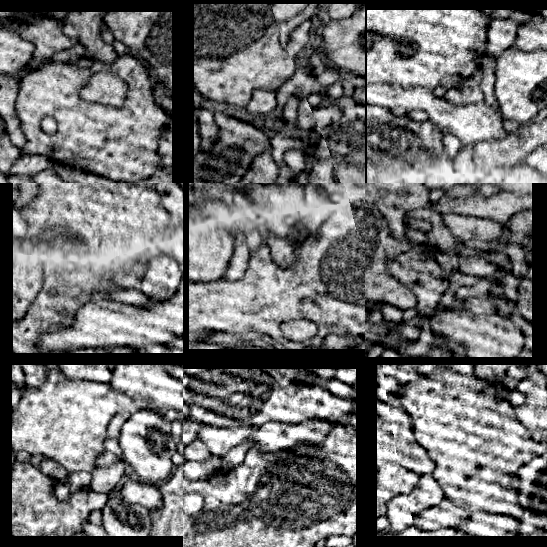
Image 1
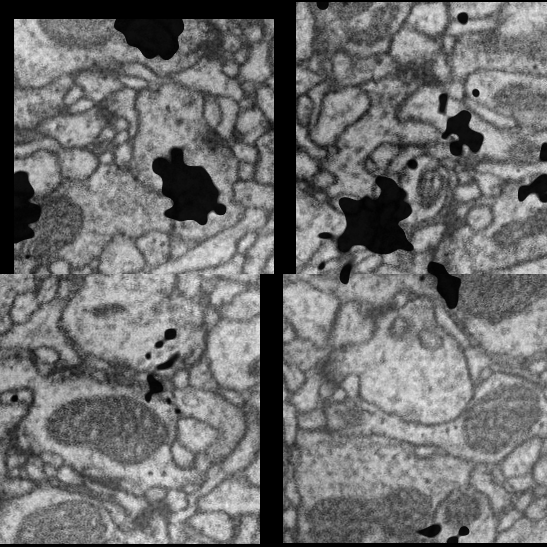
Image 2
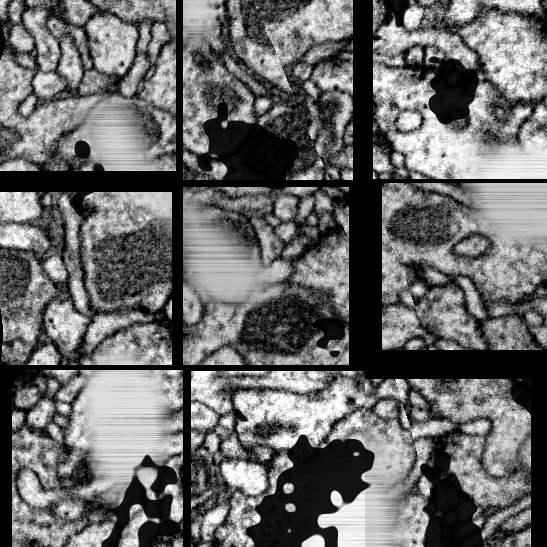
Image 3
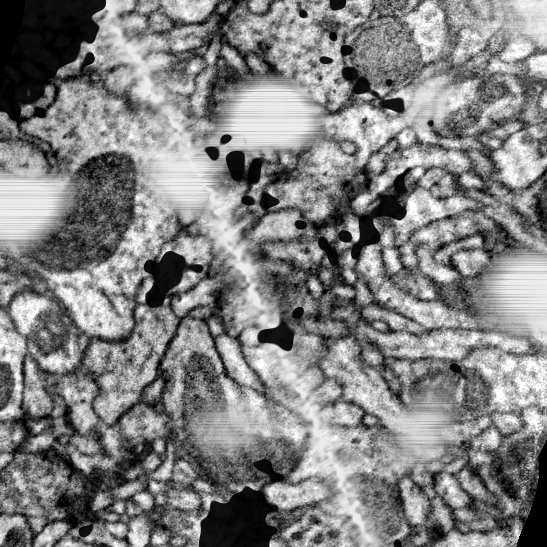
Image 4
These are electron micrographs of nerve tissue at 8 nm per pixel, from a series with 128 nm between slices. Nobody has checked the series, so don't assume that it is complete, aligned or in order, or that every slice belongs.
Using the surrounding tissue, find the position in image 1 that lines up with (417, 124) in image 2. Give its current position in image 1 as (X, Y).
(146, 398)

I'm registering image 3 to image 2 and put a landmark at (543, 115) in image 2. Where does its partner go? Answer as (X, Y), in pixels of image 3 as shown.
(318, 392)

